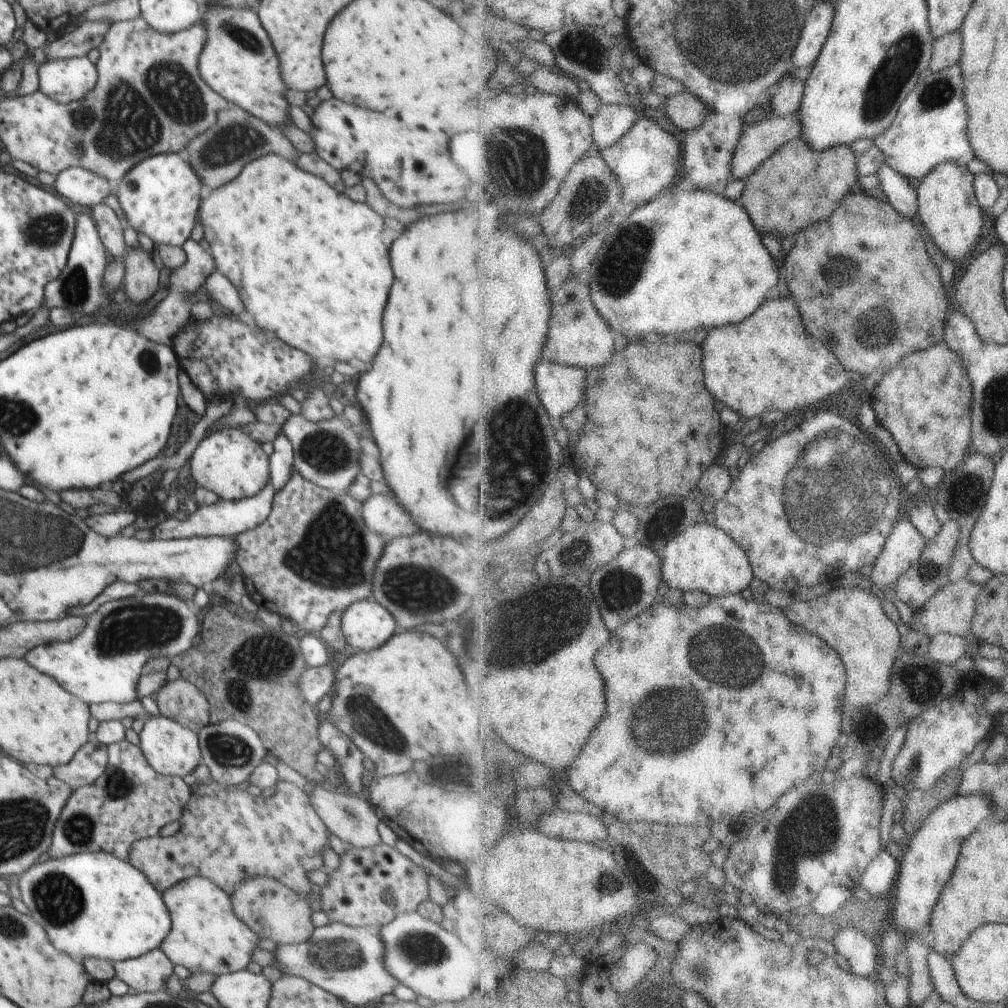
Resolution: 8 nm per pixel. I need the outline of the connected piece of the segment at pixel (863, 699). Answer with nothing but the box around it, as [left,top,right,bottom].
[786,588,903,716]

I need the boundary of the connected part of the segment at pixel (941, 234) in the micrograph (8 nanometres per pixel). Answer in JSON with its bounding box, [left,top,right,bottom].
[919,162,984,264]

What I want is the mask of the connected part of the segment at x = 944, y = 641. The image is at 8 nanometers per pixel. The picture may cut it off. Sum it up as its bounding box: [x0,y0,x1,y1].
[927,633,969,665]

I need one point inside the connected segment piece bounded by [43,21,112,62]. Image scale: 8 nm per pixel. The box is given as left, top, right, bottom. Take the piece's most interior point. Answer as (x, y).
(89, 35)

